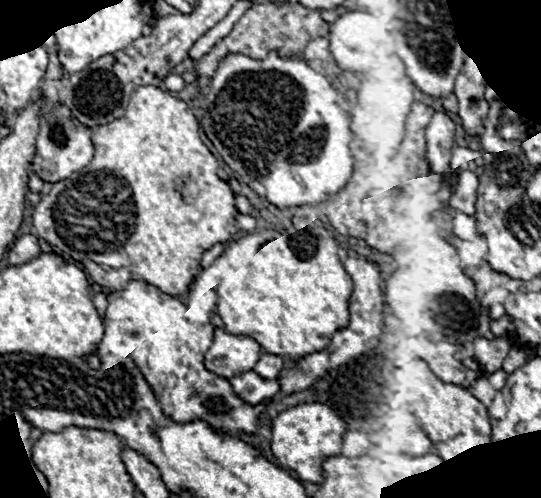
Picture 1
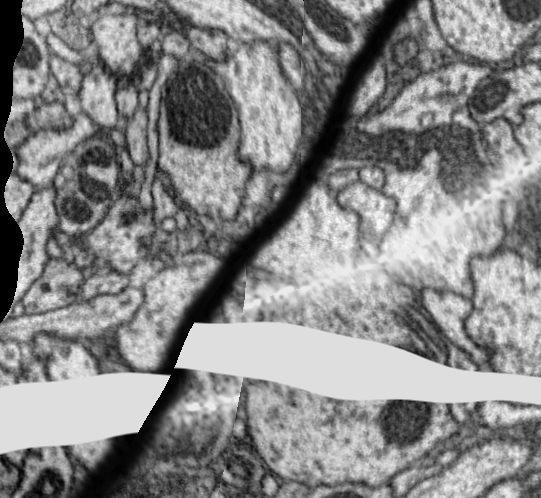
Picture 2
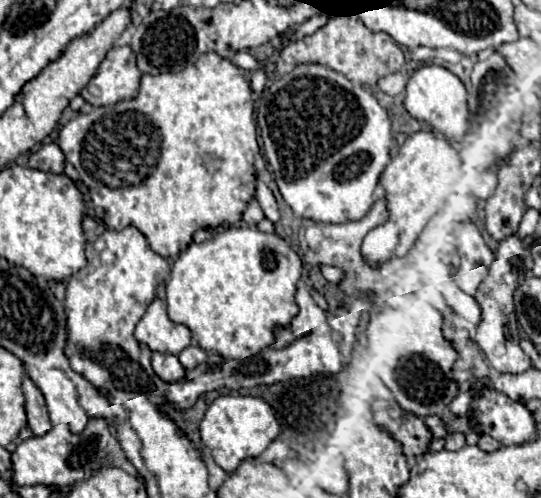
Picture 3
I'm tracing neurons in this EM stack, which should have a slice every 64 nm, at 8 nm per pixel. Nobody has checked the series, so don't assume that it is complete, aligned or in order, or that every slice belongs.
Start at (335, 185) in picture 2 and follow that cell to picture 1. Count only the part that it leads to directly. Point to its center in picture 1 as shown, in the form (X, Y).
(270, 366)

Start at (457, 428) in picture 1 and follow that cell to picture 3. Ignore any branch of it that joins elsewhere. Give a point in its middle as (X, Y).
(376, 462)

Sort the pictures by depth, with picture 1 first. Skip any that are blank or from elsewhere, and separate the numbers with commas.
1, 3, 2

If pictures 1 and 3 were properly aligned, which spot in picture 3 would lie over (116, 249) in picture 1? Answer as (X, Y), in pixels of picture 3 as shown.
(129, 192)

